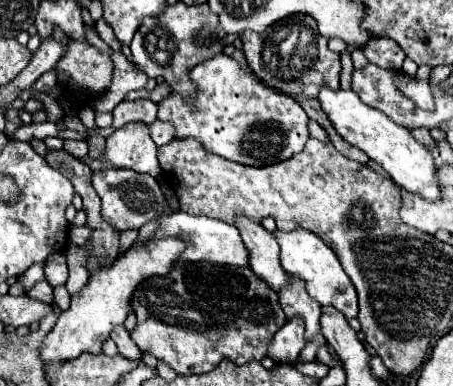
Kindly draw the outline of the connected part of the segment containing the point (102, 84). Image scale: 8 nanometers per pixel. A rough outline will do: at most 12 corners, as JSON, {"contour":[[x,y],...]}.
{"contour":[[70,41],[56,69],[102,93],[112,61],[90,43]]}

